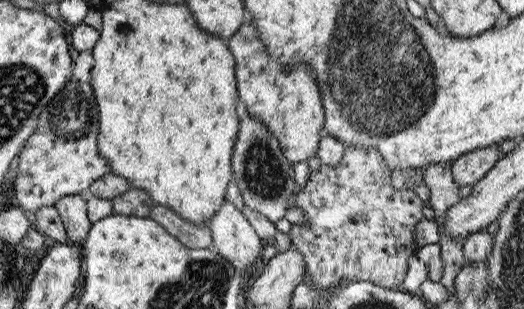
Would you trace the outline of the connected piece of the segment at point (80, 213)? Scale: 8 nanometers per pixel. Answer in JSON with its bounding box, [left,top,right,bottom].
[54,195,92,245]

